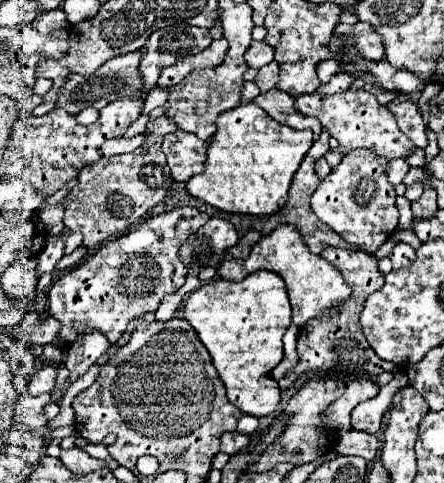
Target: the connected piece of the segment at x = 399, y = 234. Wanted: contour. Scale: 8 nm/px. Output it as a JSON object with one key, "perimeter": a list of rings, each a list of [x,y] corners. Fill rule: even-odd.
{"perimeter":[[[397,230],[393,236],[395,236],[397,242],[405,242],[405,244],[409,244],[409,246],[413,246],[413,248],[419,248],[419,244],[421,244],[419,238],[417,238],[411,230]]]}

